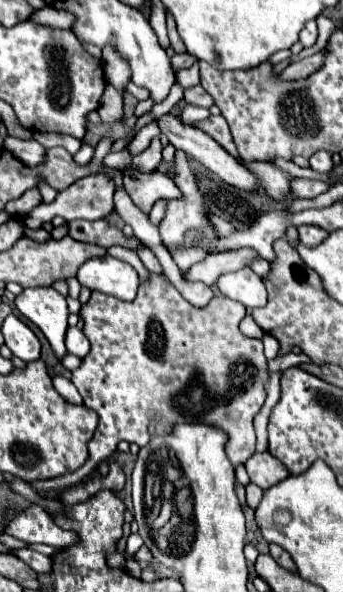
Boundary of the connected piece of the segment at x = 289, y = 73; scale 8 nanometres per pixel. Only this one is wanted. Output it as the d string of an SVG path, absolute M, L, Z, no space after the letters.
M323 51L317 53L317 55L311 55L307 59L301 59L297 63L291 63L287 65L279 75L277 79L279 81L297 81L297 79L303 79L303 77L309 77L315 69L319 69L323 65Z

